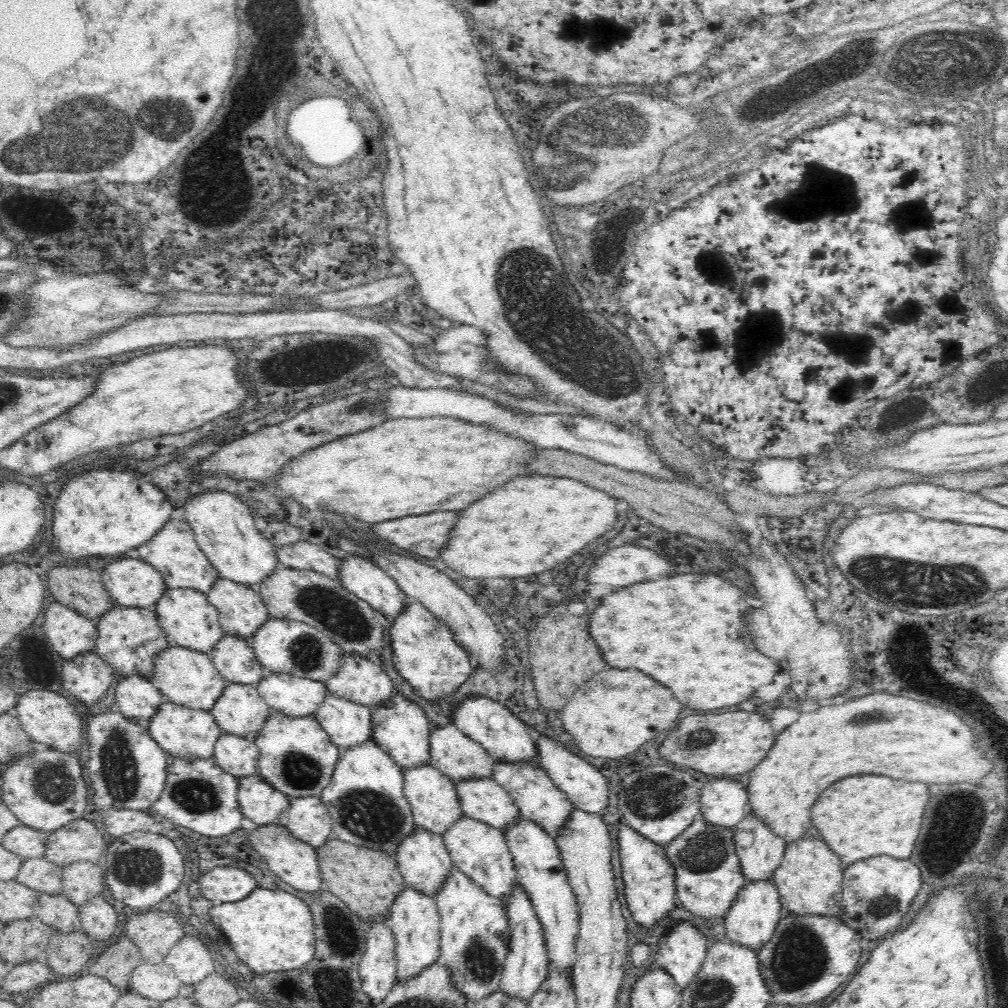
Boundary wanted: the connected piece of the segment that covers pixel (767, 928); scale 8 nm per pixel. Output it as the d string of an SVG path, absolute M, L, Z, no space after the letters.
M772 880L746 883L738 892L736 900L732 902L730 910L723 919L726 935L732 943L746 946L752 951L760 951L775 934L778 924L785 915L780 902L780 895Z

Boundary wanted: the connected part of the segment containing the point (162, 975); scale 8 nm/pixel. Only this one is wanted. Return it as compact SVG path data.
M141 963L131 975L127 992L149 1000L177 998L182 982L176 978L170 966Z

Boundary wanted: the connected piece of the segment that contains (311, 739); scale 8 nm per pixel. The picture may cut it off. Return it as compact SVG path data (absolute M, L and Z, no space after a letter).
M271 712L271 716L268 716L266 724L262 726L258 735L254 740L260 751L257 770L263 780L271 784L276 790L283 792L290 800L304 798L304 796L321 796L322 790L330 784L334 768L340 760L341 750L330 741L328 733L320 726L314 716L296 716L294 718L281 712Z

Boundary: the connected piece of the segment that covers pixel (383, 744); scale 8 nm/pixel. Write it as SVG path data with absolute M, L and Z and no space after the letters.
M398 691L394 692L390 700L372 707L372 740L403 770L429 764L430 734L429 718L425 710Z

